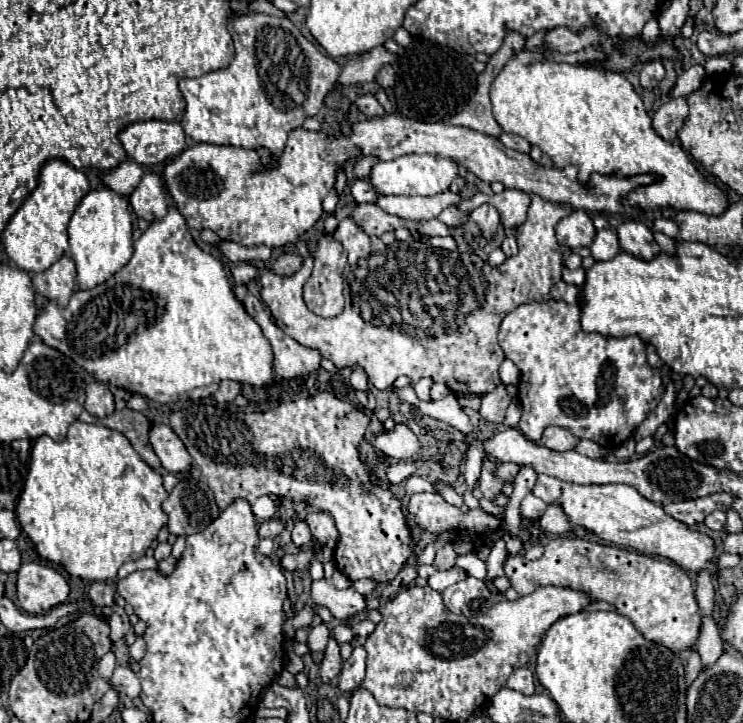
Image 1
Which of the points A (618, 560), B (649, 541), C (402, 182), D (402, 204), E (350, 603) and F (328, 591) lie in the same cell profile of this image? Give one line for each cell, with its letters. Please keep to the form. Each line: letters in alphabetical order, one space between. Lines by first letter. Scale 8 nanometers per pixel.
A
B
C
D
E F

